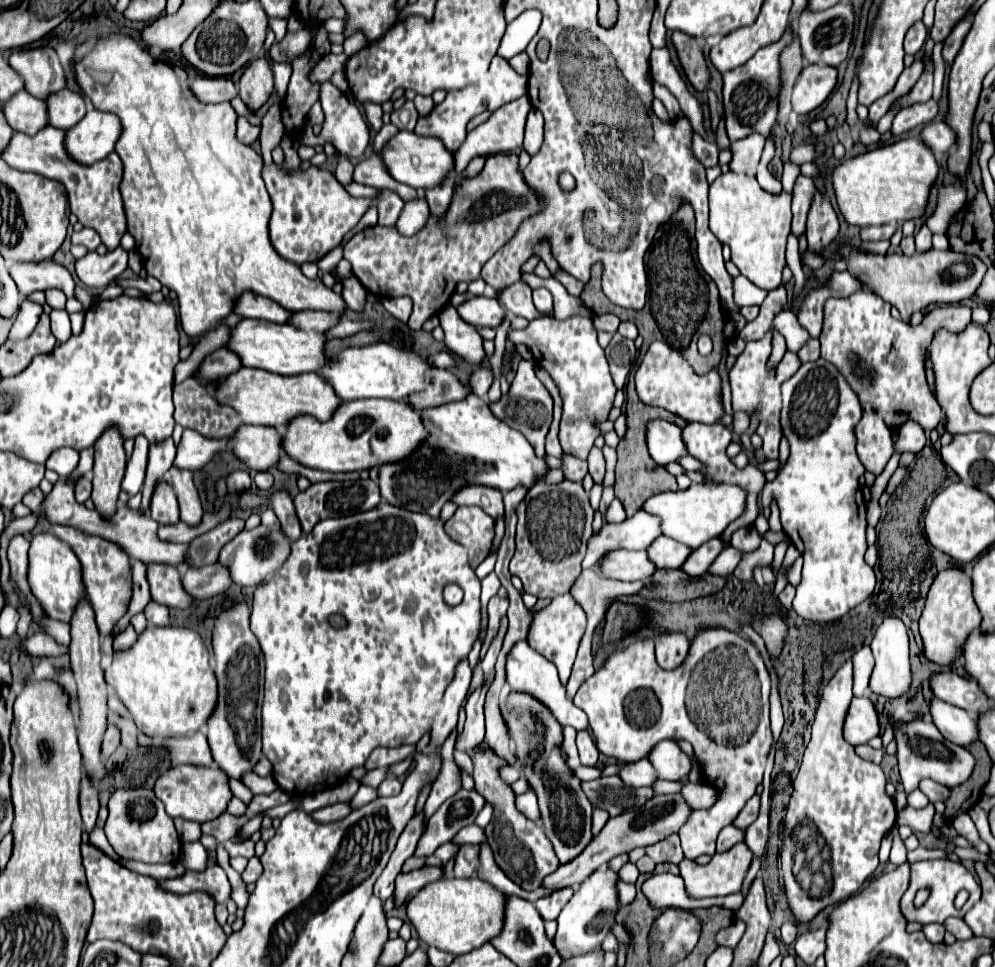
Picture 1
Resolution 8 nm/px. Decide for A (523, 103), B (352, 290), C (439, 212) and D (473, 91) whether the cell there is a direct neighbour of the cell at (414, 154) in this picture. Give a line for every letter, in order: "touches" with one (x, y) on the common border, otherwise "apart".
A: touches (454, 163)
B: apart
C: touches (439, 186)
D: touches (438, 139)

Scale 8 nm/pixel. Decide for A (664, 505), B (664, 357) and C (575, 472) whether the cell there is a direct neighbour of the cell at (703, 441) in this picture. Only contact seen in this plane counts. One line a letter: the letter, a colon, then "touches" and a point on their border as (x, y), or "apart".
A: touches (746, 499)
B: touches (703, 422)
C: apart

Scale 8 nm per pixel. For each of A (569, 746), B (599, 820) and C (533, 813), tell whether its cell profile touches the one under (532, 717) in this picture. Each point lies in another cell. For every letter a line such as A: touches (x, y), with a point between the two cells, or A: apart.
A: touches (562, 738)
B: touches (592, 822)
C: touches (537, 801)

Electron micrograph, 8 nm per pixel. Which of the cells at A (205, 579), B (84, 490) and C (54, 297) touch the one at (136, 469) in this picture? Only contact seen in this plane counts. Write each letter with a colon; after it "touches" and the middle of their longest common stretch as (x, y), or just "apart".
A: apart
B: apart
C: apart

